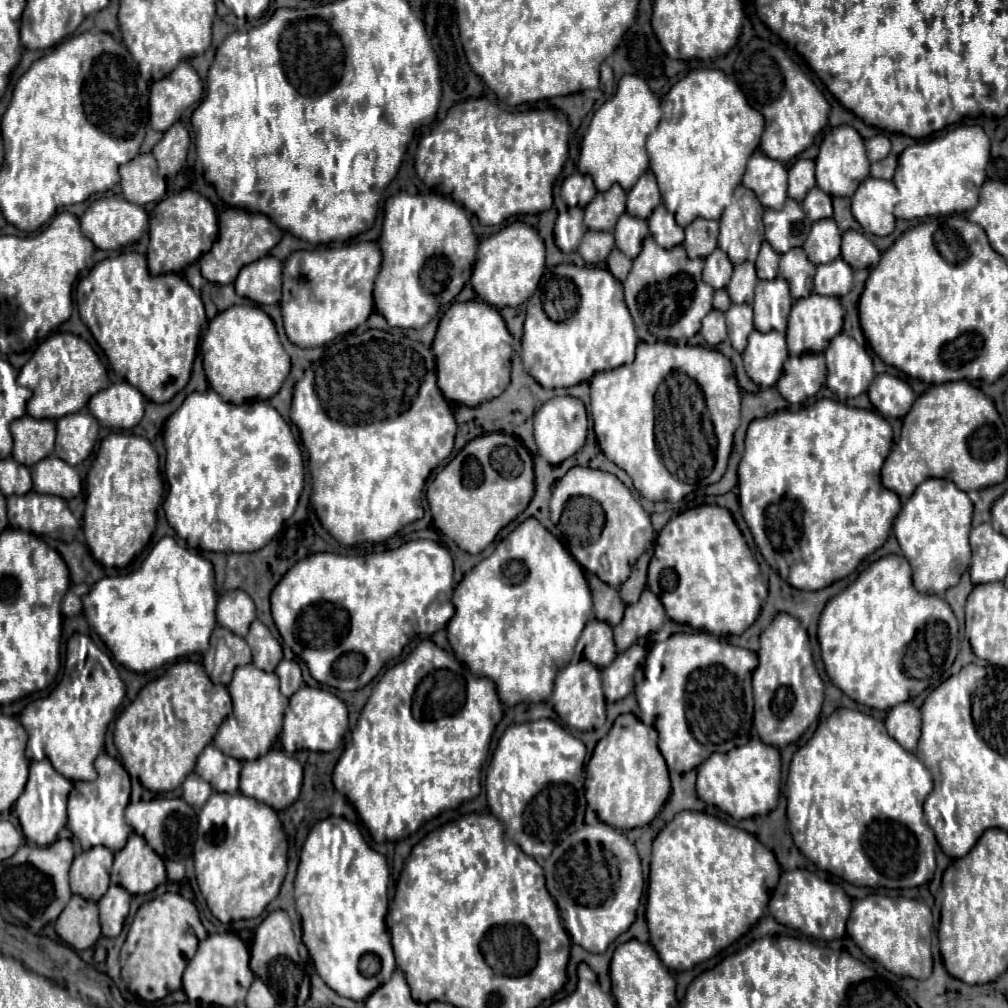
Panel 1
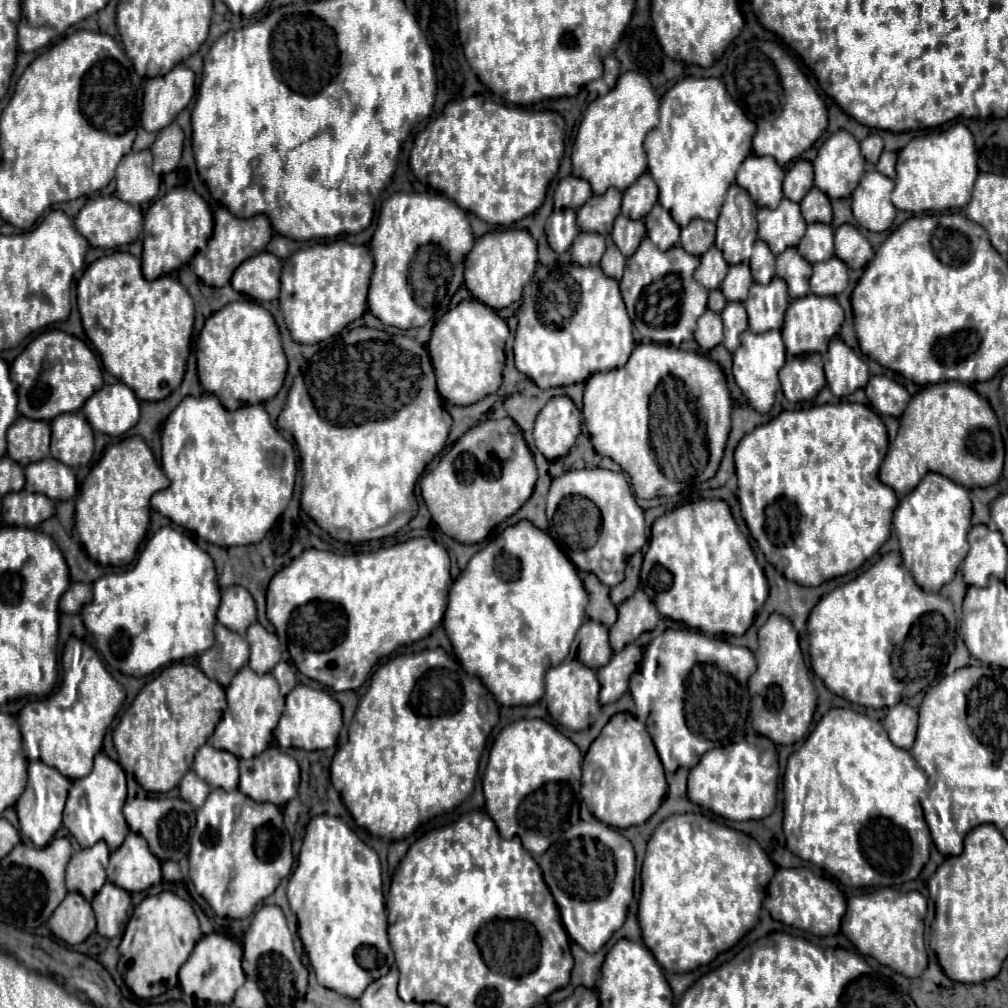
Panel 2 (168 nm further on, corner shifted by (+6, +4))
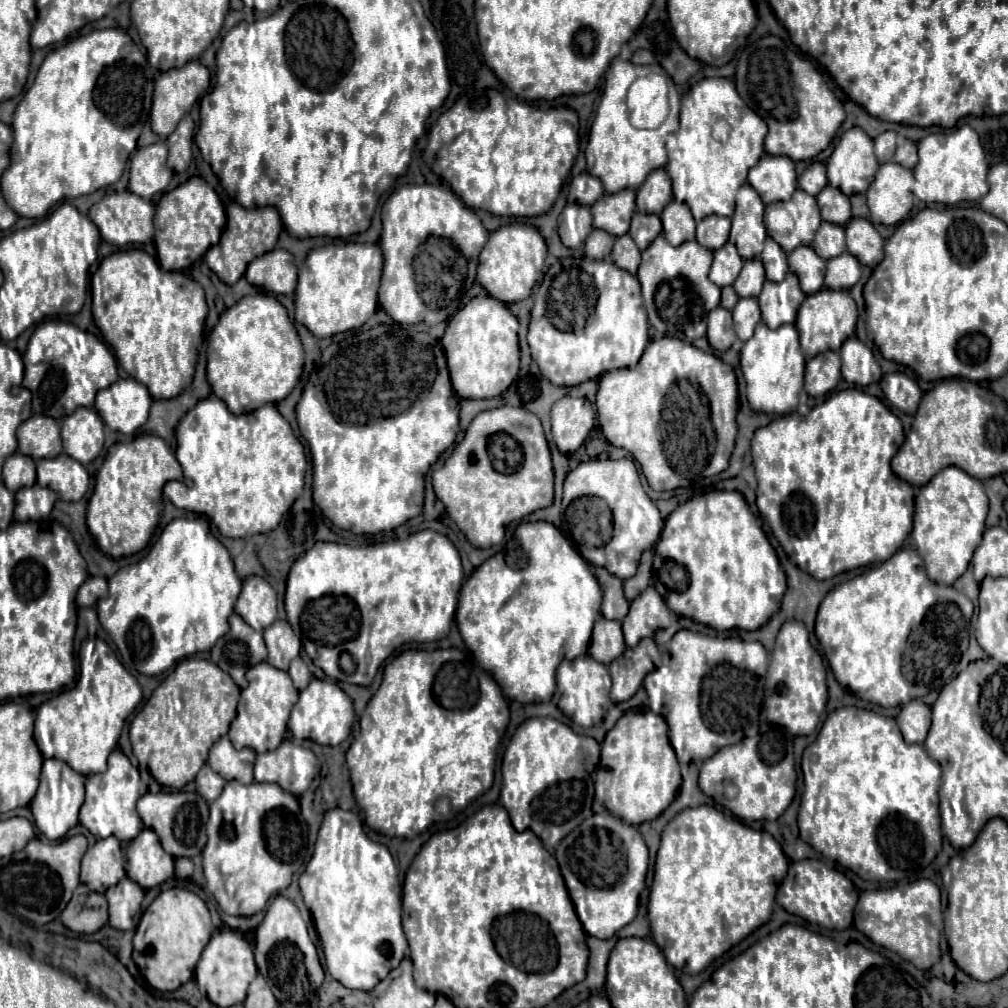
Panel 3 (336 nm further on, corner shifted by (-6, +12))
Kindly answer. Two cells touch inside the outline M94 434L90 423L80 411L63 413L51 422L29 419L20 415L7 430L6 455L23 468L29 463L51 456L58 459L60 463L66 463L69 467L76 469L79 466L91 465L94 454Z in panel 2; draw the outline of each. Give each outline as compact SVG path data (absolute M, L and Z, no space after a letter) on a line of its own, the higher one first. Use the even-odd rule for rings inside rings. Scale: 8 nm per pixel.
M63 413L50 424L50 456L73 469L91 465L95 432L83 413Z
M20 415L7 430L6 455L24 468L50 456L50 437L50 422Z

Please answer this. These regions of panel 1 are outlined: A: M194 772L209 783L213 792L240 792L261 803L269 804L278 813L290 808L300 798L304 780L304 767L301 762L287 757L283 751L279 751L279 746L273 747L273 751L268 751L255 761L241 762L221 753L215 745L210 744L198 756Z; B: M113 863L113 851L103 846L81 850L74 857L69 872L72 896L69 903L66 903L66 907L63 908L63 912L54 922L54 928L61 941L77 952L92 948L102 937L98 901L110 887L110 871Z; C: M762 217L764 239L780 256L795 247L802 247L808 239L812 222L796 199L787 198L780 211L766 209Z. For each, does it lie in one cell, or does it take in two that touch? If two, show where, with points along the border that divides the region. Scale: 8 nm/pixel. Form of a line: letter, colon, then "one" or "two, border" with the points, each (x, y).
A: two, border (242, 762), (239, 771), (240, 791)
B: two, border (72, 894), (79, 894), (97, 904)
C: one

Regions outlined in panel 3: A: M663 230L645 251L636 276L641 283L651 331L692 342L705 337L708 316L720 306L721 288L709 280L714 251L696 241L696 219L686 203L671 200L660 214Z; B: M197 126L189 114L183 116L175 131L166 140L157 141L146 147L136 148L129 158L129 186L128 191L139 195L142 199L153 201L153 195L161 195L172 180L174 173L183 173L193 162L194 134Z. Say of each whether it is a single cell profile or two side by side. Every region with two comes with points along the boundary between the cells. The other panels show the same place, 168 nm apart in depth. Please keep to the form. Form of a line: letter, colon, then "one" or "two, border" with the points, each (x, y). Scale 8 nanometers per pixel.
A: two, border (661, 234), (672, 245), (695, 240)
B: two, border (166, 140), (166, 164), (174, 172)

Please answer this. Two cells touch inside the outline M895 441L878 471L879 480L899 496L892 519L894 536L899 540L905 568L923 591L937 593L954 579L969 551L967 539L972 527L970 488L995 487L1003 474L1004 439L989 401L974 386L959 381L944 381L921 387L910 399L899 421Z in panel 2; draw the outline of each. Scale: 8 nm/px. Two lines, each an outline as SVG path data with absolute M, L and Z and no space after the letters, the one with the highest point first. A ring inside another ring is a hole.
M944 381L921 387L899 421L895 441L878 471L879 480L899 496L917 487L927 473L939 473L965 488L995 487L1003 474L1004 439L989 401L974 386Z
M927 473L905 496L899 497L892 519L905 568L923 591L937 593L954 579L969 551L967 539L972 527L970 490L939 473Z

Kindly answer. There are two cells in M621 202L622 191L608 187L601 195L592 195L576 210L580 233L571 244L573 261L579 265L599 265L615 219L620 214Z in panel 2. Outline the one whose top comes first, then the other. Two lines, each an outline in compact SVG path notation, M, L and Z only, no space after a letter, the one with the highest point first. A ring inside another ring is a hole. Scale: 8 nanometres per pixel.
M608 187L601 195L592 195L576 210L580 230L599 233L607 238L611 234L617 215L620 214L622 191Z
M580 230L571 244L570 254L579 265L599 265L606 250L607 237L599 233Z

